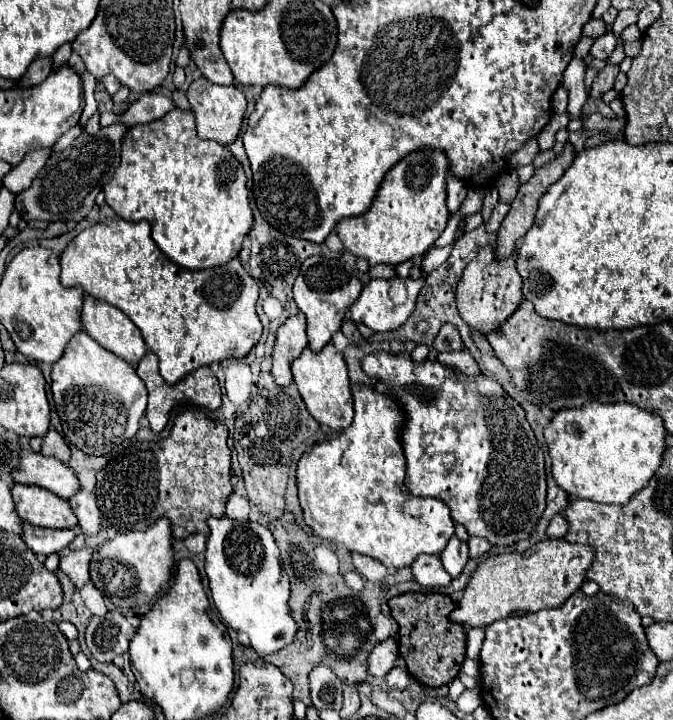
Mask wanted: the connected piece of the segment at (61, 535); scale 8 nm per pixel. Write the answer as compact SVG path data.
M22 521L22 539L34 551L42 555L60 553L68 549L74 539L74 529L48 529L48 527L32 527Z

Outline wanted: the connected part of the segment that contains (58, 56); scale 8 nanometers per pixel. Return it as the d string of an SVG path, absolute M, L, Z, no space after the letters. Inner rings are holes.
M66 43L62 45L53 55L54 64L58 65L58 67L67 65L68 59L70 58L72 52L73 49L71 43Z

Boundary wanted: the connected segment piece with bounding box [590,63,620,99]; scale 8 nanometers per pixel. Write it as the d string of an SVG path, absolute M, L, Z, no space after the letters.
M606 63L606 67L602 71L598 71L594 83L592 83L592 89L590 89L590 97L592 99L600 99L608 89L614 87L614 79L618 75L618 65L612 65L612 63Z

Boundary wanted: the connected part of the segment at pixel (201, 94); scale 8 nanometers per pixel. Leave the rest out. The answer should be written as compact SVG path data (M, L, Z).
M200 77L188 87L188 101L198 119L196 129L198 129L200 139L212 139L220 145L230 145L238 137L244 111L246 111L246 99L244 99L244 93L236 85L222 87L222 85L214 85L208 79Z

